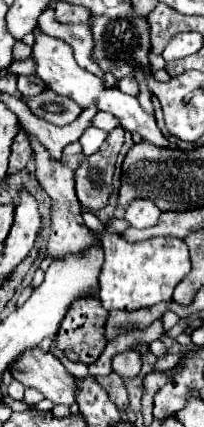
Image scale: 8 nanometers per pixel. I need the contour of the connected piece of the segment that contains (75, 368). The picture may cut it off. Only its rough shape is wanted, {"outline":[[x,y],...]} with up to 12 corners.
{"outline":[[54,345],[51,353],[60,359],[67,371],[82,378],[90,375],[88,366],[82,362],[70,361]]}

